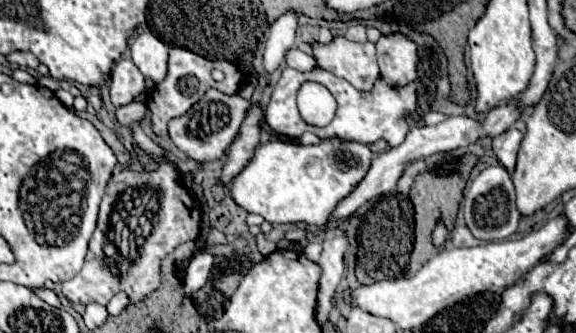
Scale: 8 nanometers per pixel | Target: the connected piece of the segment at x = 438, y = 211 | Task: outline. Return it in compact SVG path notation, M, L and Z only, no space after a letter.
M467 153L459 159L457 173L453 173L449 177L437 177L431 171L427 171L415 179L413 189L411 189L411 201L415 207L415 251L411 253L411 267L407 271L407 277L415 275L415 271L419 271L419 267L423 267L423 263L427 263L429 257L443 251L443 247L435 247L431 243L431 231L435 229L435 223L439 223L439 221L443 221L447 225L447 229L453 231L453 223L457 219L457 209L459 209L459 203L463 199L465 181L467 181L469 171L475 167L475 163L477 163L477 157Z

